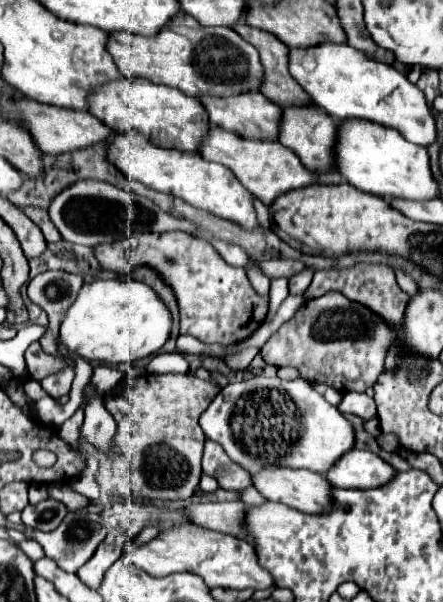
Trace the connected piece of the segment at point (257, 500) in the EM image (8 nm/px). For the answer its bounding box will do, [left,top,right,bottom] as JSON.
[239,487,265,505]

